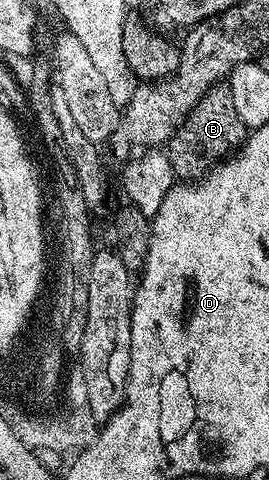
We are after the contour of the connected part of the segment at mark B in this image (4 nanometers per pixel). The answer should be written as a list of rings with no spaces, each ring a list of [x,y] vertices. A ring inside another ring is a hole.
[[[226,81],[219,82],[193,108],[193,112],[179,128],[179,133],[171,139],[166,151],[171,167],[179,180],[199,180],[208,174],[224,158],[236,153],[247,138],[249,128],[237,116],[233,108],[233,92]]]

